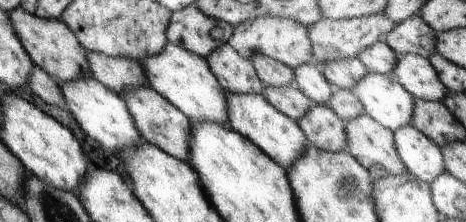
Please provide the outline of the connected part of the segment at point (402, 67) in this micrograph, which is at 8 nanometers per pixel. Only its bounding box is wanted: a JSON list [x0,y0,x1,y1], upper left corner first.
[391,54,448,102]

